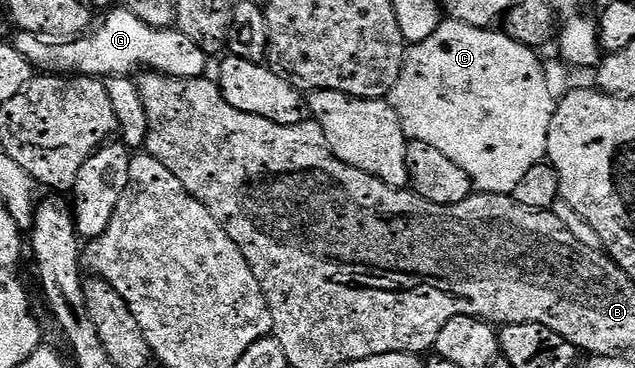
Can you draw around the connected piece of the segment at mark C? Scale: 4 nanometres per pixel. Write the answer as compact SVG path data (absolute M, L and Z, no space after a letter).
M445 20L437 28L437 32L433 32L433 36L429 36L429 40L416 42L408 49L407 59L403 61L401 68L401 76L397 80L397 84L393 84L391 89L389 101L393 112L397 112L397 116L401 120L403 135L412 142L429 144L432 148L437 148L437 152L449 156L449 160L453 160L453 164L457 164L457 168L461 168L461 172L465 172L471 177L471 185L476 191L485 194L512 195L517 184L524 179L525 172L528 172L529 168L533 168L534 165L542 163L547 157L549 120L553 120L557 99L549 94L543 62L537 55L539 54L534 49L518 43L517 40L511 39L510 36L498 29L470 26L464 22Z

